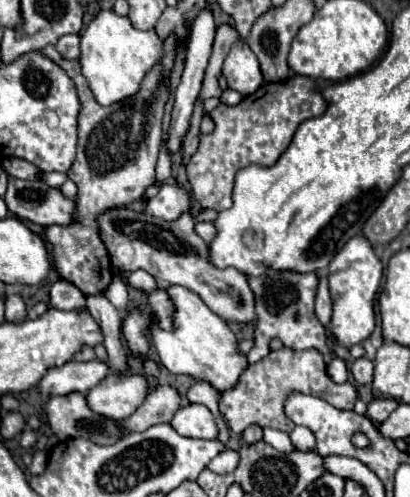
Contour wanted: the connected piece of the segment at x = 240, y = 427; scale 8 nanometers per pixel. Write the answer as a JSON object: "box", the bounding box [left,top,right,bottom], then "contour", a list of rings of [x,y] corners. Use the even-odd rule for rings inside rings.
{"box":[219,347,355,433],"contour":[[[283,347],[279,351],[271,351],[259,363],[249,365],[241,373],[239,383],[220,395],[219,411],[226,423],[229,423],[233,433],[243,433],[253,423],[261,427],[273,427],[273,429],[291,433],[295,425],[283,413],[285,395],[291,391],[317,395],[337,409],[353,409],[355,405],[355,387],[351,383],[341,383],[341,385],[333,383],[323,367],[323,355],[317,349],[293,351],[293,349]],[[323,391],[325,395],[321,395]]]}

